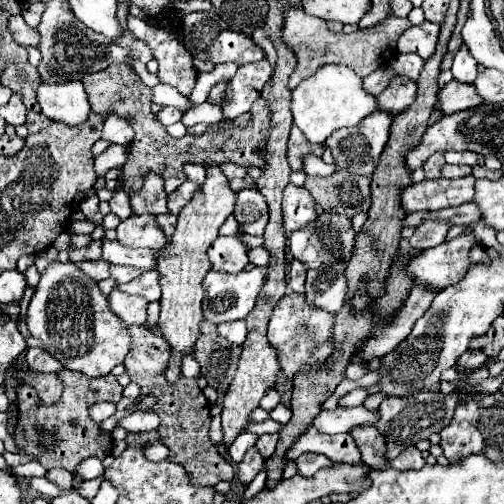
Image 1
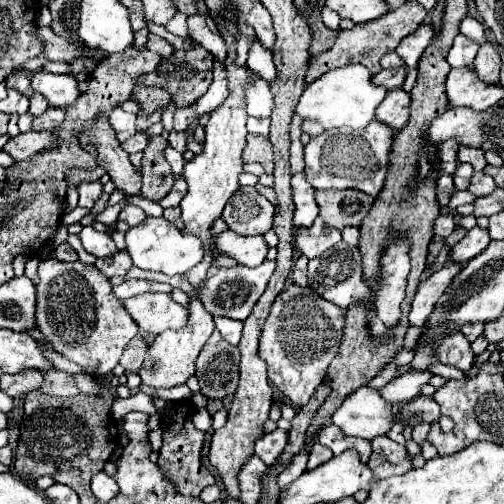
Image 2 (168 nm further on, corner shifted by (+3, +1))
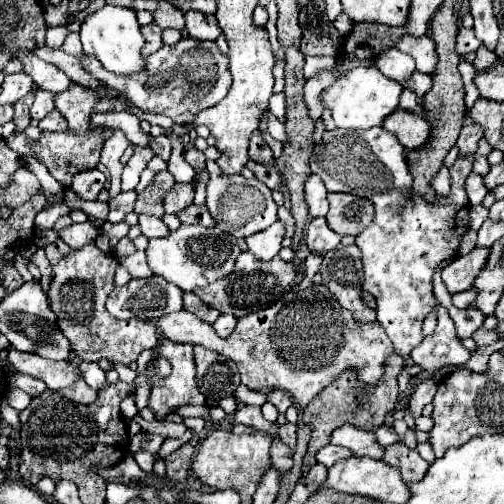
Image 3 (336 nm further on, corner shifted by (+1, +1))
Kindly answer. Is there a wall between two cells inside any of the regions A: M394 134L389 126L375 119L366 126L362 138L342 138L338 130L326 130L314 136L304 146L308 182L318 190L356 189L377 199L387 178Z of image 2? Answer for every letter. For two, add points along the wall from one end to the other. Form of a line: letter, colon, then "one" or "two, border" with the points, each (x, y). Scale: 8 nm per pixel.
A: one

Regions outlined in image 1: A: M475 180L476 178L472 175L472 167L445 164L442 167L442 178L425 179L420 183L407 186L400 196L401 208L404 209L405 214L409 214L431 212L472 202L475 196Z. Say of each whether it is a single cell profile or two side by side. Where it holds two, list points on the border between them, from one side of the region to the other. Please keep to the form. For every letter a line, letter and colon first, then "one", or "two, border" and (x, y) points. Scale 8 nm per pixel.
A: two, border (471, 175), (467, 174), (458, 178), (442, 178)

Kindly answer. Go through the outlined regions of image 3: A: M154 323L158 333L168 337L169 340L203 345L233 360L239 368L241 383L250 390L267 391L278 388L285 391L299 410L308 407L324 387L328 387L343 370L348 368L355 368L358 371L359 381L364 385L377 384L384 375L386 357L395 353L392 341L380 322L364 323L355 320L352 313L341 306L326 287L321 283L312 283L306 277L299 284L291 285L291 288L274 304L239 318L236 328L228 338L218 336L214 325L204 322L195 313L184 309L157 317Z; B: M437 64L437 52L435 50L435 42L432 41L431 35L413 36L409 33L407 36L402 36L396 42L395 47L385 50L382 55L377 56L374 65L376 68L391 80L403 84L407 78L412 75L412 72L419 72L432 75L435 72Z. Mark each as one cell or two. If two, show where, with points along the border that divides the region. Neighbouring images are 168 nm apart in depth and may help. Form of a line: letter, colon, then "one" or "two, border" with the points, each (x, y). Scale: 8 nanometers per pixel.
A: one
B: two, border (395, 46), (398, 50), (407, 53), (411, 57), (414, 61), (415, 69)

